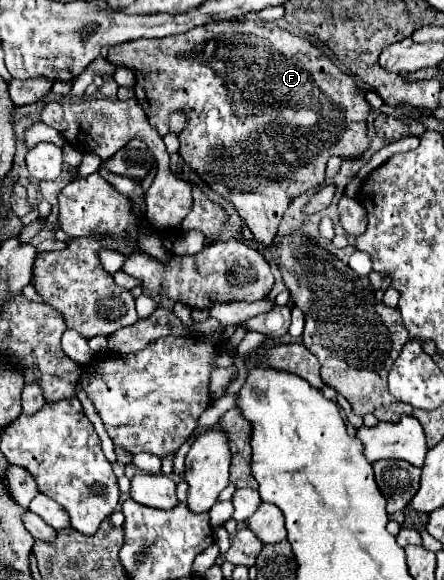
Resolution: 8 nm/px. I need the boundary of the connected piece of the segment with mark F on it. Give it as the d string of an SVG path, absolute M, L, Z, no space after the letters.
M213 20L209 24L197 26L185 34L175 34L175 36L167 36L167 38L155 38L155 40L131 40L125 44L115 44L111 46L107 60L111 60L113 64L119 66L127 66L129 70L135 72L137 76L137 84L135 84L135 98L141 104L141 108L147 114L147 120L151 126L157 128L157 132L161 136L165 136L169 132L169 118L175 112L185 114L187 118L187 126L183 128L183 132L179 132L179 154L181 158L191 166L191 170L195 170L201 180L205 184L209 184L215 192L219 192L221 196L229 198L235 208L239 210L239 214L245 218L249 230L255 234L255 240L259 240L261 244L271 244L275 234L277 234L277 226L281 216L287 210L287 202L299 194L303 194L305 190L309 190L311 186L317 186L325 180L325 166L327 160L331 156L359 156L367 146L369 146L369 138L365 134L365 124L367 124L367 116L371 106L365 102L363 98L363 90L357 88L353 76L349 76L347 72L343 72L341 68L337 68L319 48L315 48L307 38L291 34L283 28L279 28L273 22L241 22L241 20Z

